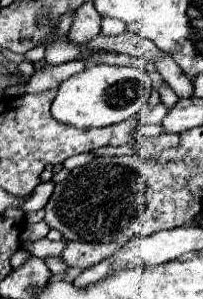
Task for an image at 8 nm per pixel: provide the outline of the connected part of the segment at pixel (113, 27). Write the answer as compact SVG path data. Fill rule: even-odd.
M110 17L102 19L102 33L108 35L108 37L120 35L120 33L124 33L124 29L126 29L126 25L122 21L116 21L116 19L110 19Z

